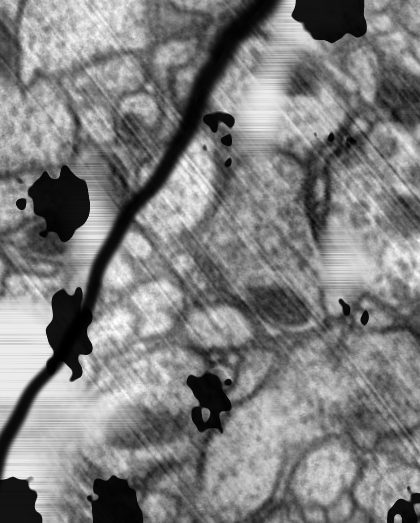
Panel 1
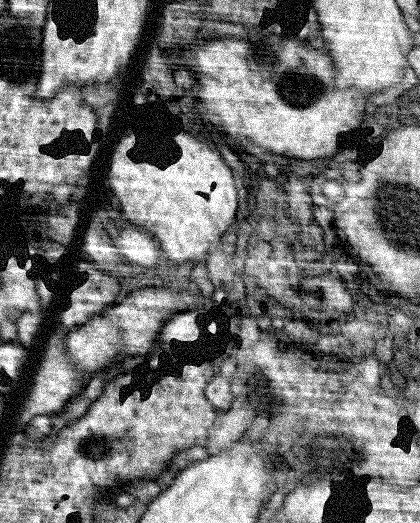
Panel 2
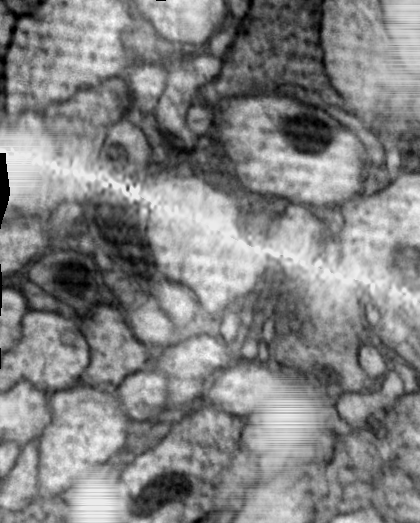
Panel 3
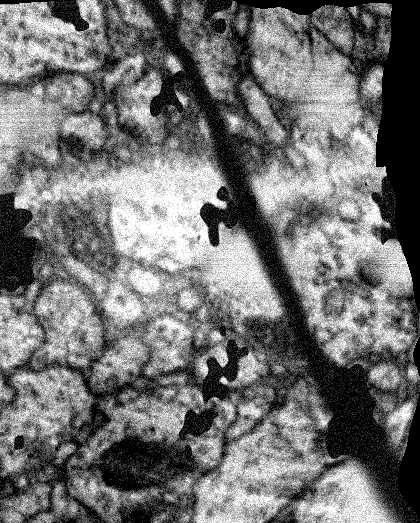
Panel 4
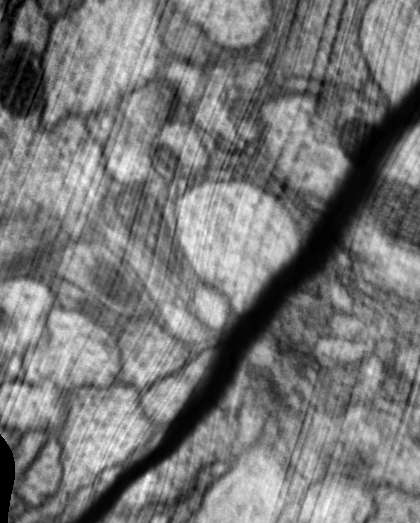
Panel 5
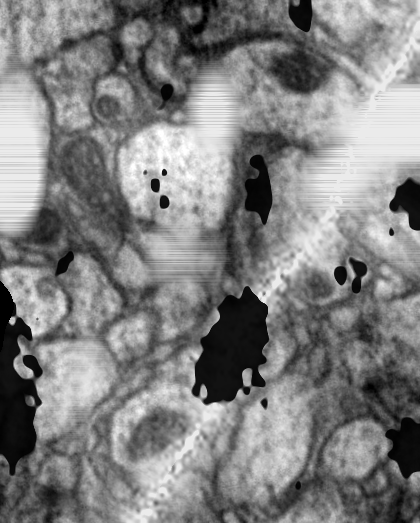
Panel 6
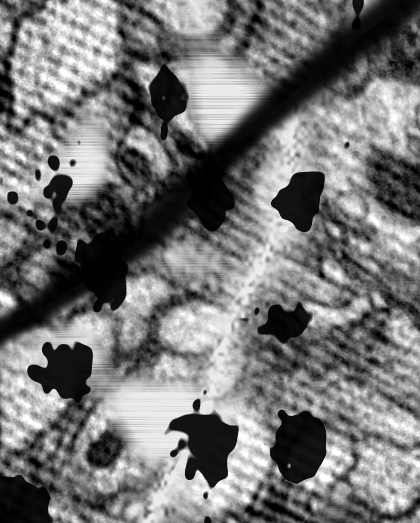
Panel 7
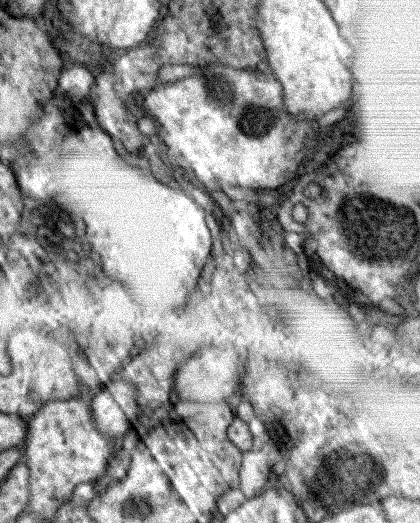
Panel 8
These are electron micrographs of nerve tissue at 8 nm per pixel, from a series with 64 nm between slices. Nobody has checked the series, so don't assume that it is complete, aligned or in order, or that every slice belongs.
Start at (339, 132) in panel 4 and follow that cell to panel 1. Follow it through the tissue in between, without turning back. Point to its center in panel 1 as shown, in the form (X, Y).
(395, 42)

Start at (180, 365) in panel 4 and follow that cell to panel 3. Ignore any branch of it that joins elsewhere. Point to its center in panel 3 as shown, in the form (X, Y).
(192, 362)

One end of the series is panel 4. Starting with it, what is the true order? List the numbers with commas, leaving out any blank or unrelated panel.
4, 1, 6, 3, 7, 5, 2, 8

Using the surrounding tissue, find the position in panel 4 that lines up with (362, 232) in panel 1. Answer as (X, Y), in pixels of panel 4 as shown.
(322, 292)

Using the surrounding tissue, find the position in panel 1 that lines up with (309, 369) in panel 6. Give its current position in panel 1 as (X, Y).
(279, 395)

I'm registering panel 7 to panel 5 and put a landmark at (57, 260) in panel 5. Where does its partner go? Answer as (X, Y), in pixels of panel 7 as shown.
(26, 267)

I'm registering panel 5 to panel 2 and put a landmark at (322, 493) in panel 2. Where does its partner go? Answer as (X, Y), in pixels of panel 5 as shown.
(331, 501)

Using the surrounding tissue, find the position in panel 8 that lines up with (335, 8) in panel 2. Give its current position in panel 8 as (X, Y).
(278, 33)

